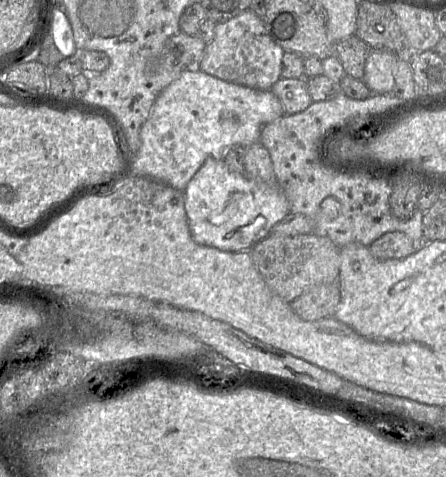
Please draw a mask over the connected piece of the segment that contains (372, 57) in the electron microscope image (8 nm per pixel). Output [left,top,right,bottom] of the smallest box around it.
[364,50,400,94]

